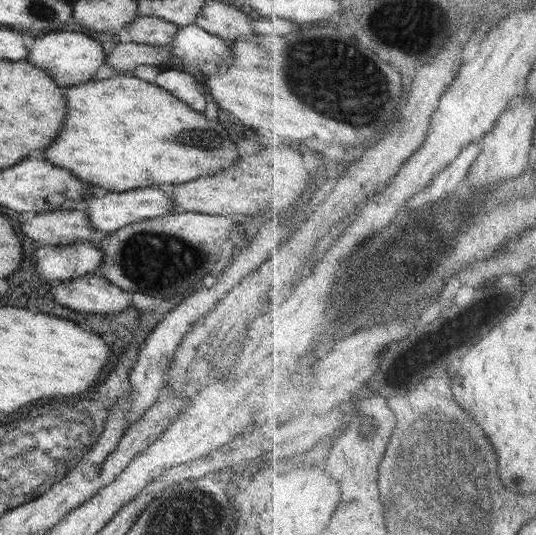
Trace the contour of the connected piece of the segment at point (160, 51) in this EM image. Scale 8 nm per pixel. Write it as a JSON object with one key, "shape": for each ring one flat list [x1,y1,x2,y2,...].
{"shape":[[118,42,112,52,106,54,108,65,118,72,130,74,138,65,159,66,173,54,168,46,148,46,140,43]]}

